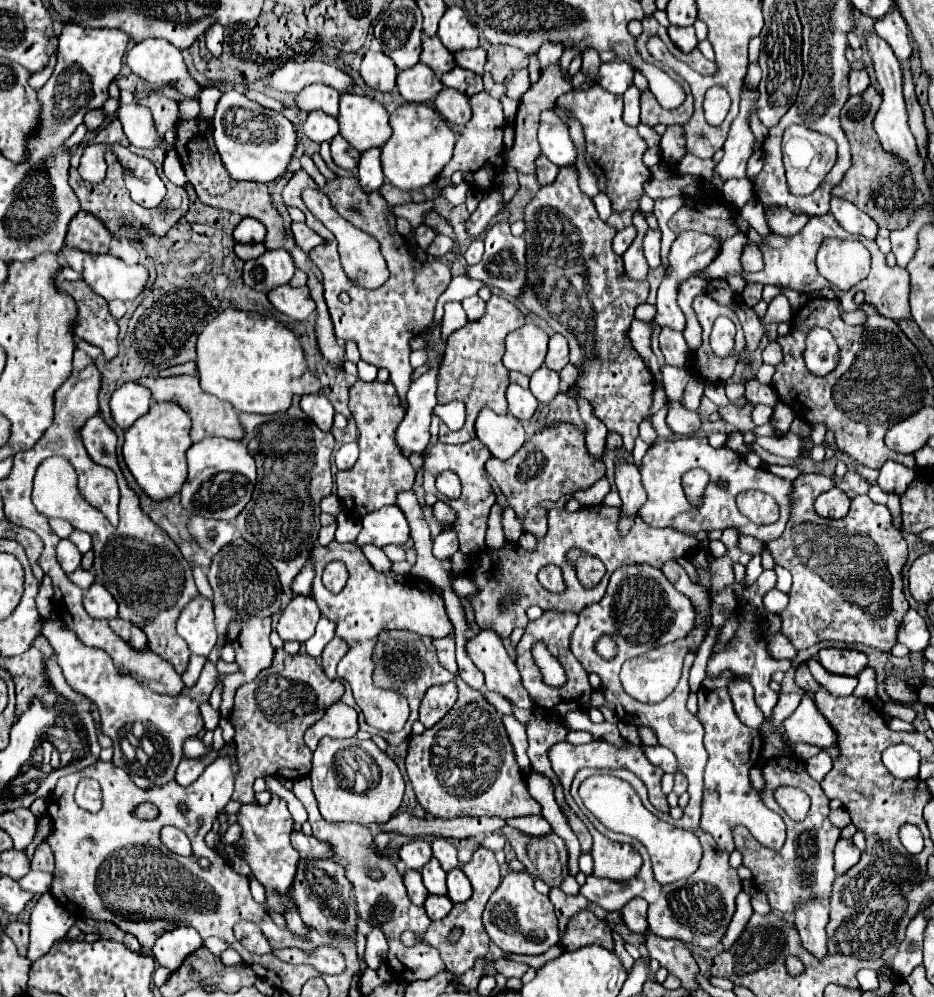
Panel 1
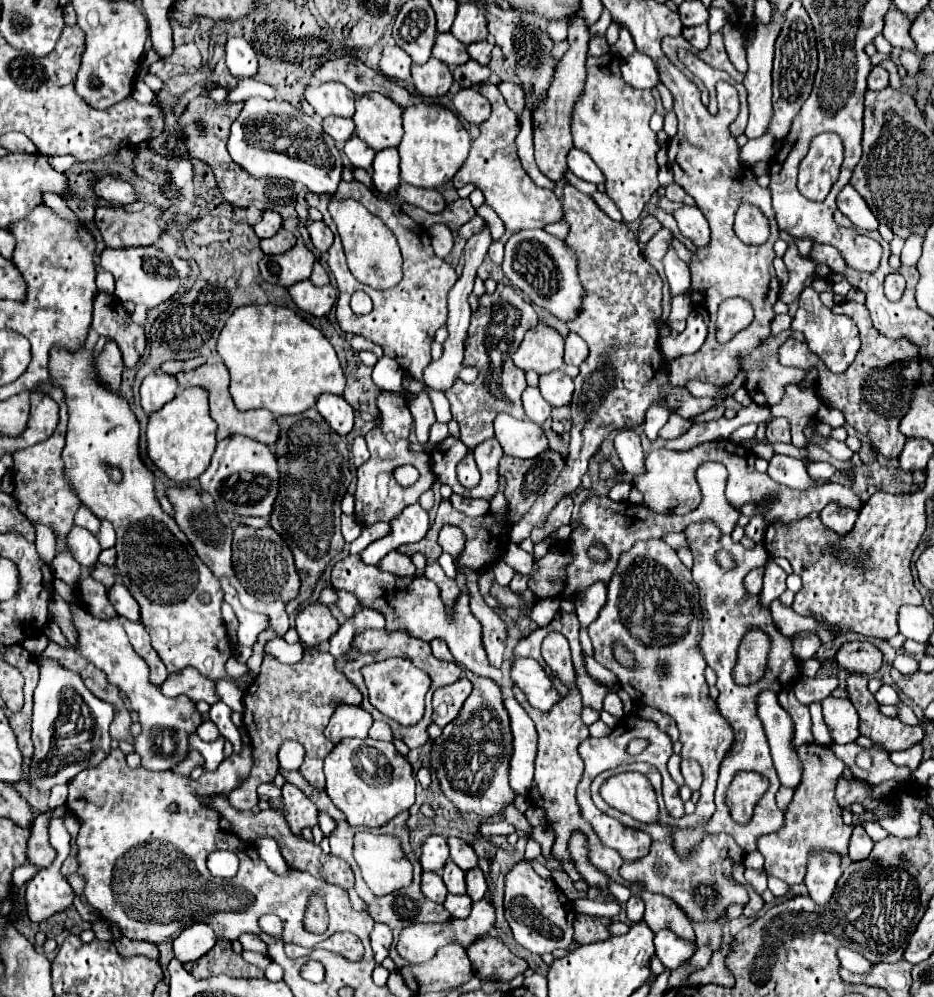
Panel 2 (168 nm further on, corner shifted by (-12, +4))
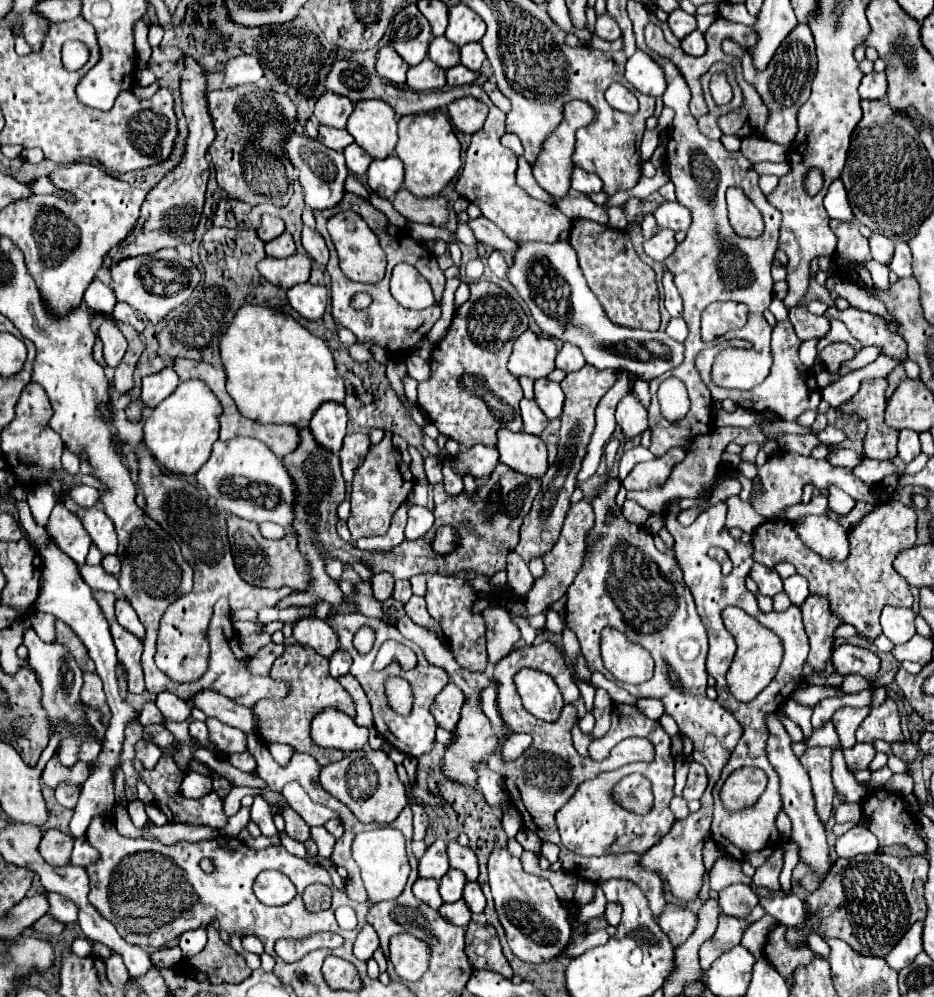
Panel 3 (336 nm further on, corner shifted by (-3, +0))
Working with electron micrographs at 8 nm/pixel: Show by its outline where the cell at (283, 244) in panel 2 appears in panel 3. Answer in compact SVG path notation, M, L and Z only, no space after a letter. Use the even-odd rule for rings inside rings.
M288 232L280 234L276 240L270 240L266 244L266 256L272 256L272 258L288 258L296 252L296 246L294 246L294 240Z

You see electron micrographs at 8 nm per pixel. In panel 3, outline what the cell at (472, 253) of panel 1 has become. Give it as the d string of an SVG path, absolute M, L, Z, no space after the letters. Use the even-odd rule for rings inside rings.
M494 250L492 254L490 254L490 258L488 258L488 264L490 264L490 270L498 276L498 278L506 278L506 272L508 272L508 260L504 258L504 254L502 252L498 252L498 250Z

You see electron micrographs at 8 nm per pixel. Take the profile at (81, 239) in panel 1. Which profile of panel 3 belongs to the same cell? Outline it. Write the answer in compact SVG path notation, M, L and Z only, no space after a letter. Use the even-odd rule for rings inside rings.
M190 56L186 58L186 70L182 72L180 94L182 94L182 110L184 110L186 124L188 124L188 138L184 144L182 160L172 172L168 172L160 180L160 184L154 190L148 192L148 196L142 204L138 224L134 228L134 232L138 232L138 236L128 244L116 246L114 260L120 260L124 256L154 254L160 248L176 248L178 244L190 244L194 240L194 230L196 230L200 214L202 214L204 192L206 192L206 182L208 182L208 174L210 174L210 170L208 170L210 166L206 162L206 148L214 140L214 128L212 128L210 114L208 114L208 104L204 100L204 94L206 94L204 70Z

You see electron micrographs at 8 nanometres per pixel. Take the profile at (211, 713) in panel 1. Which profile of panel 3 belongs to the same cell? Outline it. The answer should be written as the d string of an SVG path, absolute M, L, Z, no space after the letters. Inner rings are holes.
M162 692L156 698L156 706L158 710L164 714L164 718L174 720L174 722L184 722L190 718L190 704L186 700L180 700L178 696L170 694L170 692Z

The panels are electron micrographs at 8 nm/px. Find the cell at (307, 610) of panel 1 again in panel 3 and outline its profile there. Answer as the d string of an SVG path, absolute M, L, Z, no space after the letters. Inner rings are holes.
M302 618L294 624L294 638L302 646L314 648L320 656L330 658L330 654L336 650L338 636L330 628L330 624L322 618Z

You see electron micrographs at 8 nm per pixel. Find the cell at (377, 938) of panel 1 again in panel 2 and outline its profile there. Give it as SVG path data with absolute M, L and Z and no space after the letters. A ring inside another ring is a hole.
M375 924L371 932L371 948L373 948L373 958L375 962L383 962L389 954L391 946L391 928L387 924Z

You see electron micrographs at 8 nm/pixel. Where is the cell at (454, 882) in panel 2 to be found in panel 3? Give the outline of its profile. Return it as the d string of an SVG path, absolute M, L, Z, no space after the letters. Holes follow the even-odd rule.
M448 870L440 880L440 896L444 902L456 902L462 898L462 888L466 884L466 876L460 870Z

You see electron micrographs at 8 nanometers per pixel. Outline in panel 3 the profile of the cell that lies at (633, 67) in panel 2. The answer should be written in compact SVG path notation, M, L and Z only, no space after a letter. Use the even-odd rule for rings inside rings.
M636 50L632 58L626 62L626 80L642 94L650 96L662 96L664 94L664 72L658 68L658 64L646 54Z

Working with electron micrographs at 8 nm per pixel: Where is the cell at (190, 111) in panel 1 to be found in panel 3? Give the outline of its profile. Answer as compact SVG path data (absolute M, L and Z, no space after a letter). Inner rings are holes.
M328 90L318 98L318 102L314 106L314 116L320 124L344 128L352 110L354 110L354 106L350 100L344 100L344 96Z

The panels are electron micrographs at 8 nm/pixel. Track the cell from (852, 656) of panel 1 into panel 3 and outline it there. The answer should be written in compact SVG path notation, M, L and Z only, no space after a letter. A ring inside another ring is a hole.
M852 644L838 646L832 652L832 664L834 664L834 670L842 676L860 674L864 678L874 678L880 668L880 660L874 652Z

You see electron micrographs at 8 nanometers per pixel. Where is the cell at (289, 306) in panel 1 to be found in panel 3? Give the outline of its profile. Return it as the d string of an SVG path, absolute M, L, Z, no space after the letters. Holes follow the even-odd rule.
M310 282L292 286L286 296L288 304L308 320L320 320L328 304L328 290L324 286L312 286Z

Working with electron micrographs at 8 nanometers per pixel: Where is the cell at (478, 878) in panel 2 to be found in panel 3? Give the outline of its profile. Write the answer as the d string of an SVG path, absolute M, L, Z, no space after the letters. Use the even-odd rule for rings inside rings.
M466 882L464 886L464 896L462 900L466 902L466 906L476 914L476 912L482 912L484 906L486 906L486 898L478 886L478 882Z

